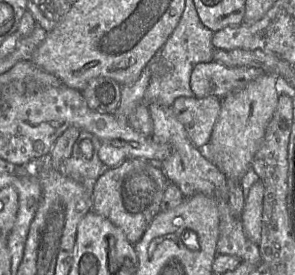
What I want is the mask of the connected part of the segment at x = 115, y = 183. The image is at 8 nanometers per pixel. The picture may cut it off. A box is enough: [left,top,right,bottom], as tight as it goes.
[91,158,170,245]

